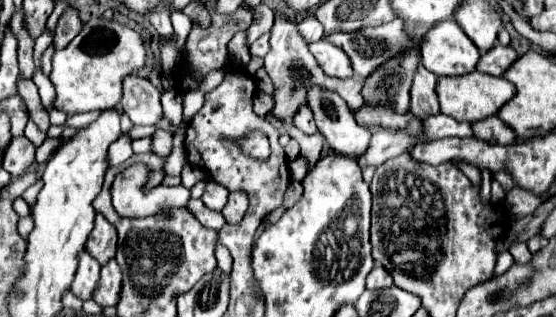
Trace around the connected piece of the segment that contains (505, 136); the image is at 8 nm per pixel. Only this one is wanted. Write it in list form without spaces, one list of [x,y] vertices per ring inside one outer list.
[[[496,115],[474,121],[472,131],[474,131],[474,137],[486,139],[488,143],[514,143],[516,141],[516,133],[506,123],[502,123]]]

